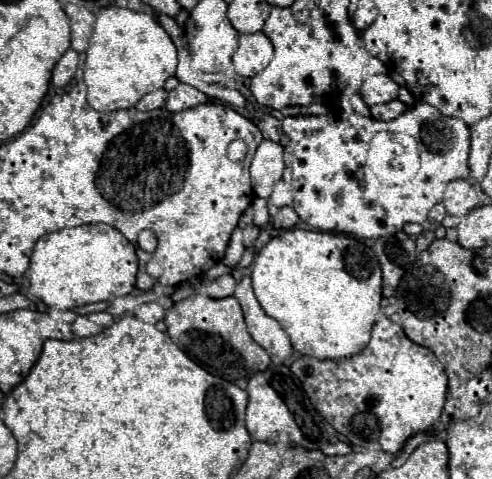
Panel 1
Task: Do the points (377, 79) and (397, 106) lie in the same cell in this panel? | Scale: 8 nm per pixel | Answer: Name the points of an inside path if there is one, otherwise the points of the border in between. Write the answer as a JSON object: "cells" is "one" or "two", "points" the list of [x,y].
{"cells":"two","points":[[368,107],[375,106],[376,104],[383,104],[384,102],[389,102],[390,100],[397,99]]}

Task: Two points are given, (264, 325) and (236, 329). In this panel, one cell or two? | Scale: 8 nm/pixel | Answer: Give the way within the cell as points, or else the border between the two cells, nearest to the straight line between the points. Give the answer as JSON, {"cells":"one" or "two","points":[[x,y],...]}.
{"cells":"two","points":[[234,295],[238,304],[242,307],[248,332],[270,354]]}

